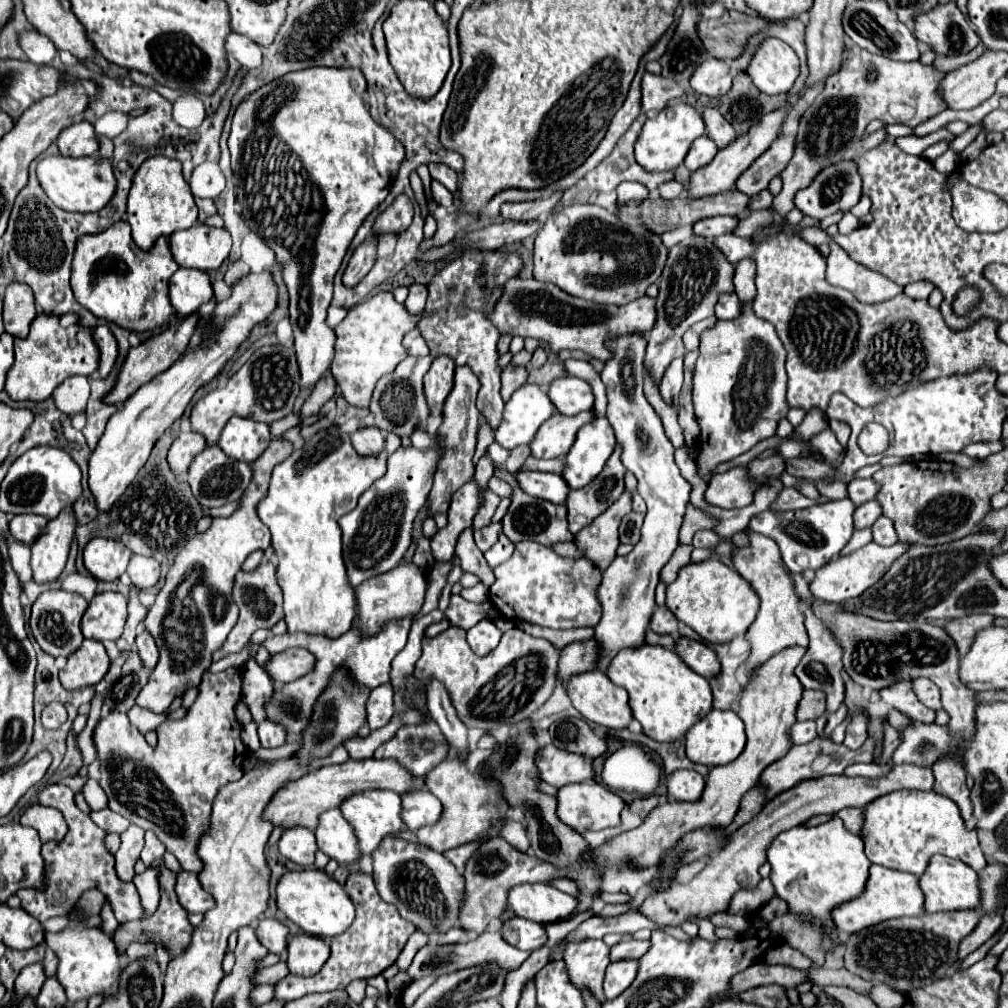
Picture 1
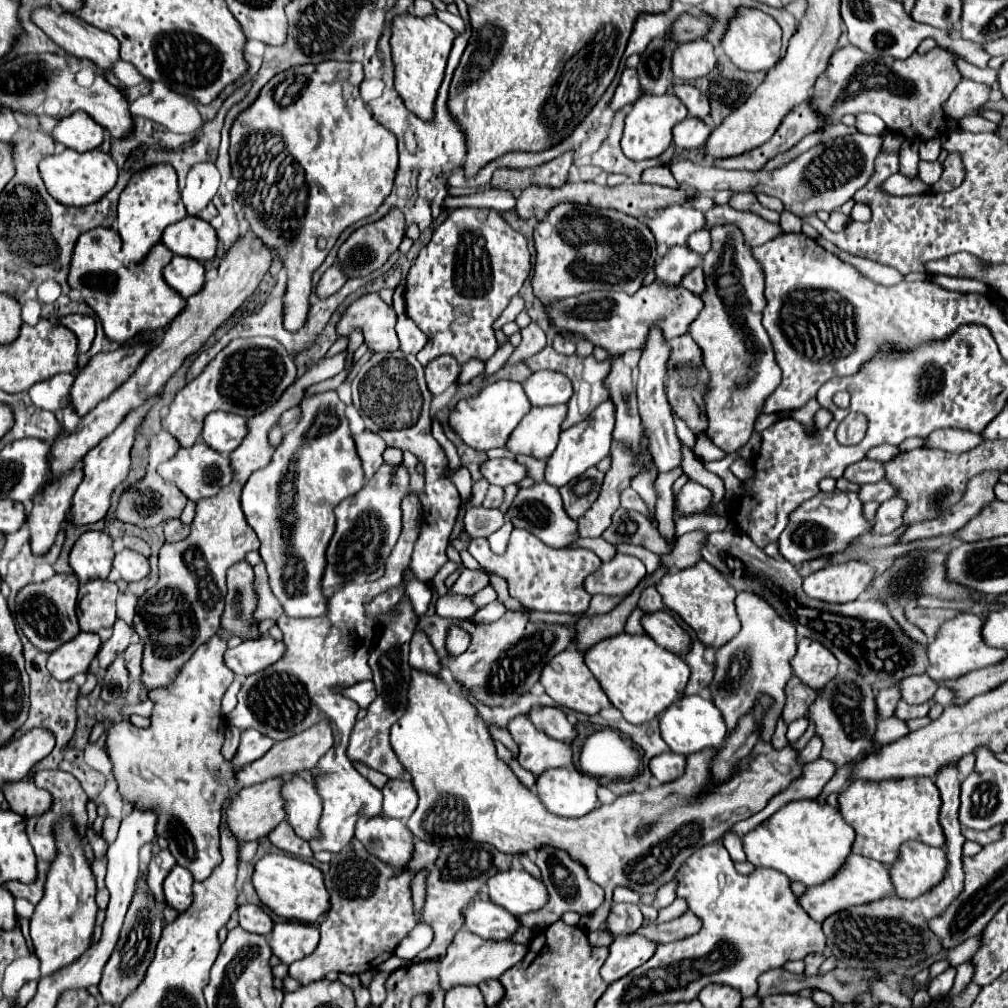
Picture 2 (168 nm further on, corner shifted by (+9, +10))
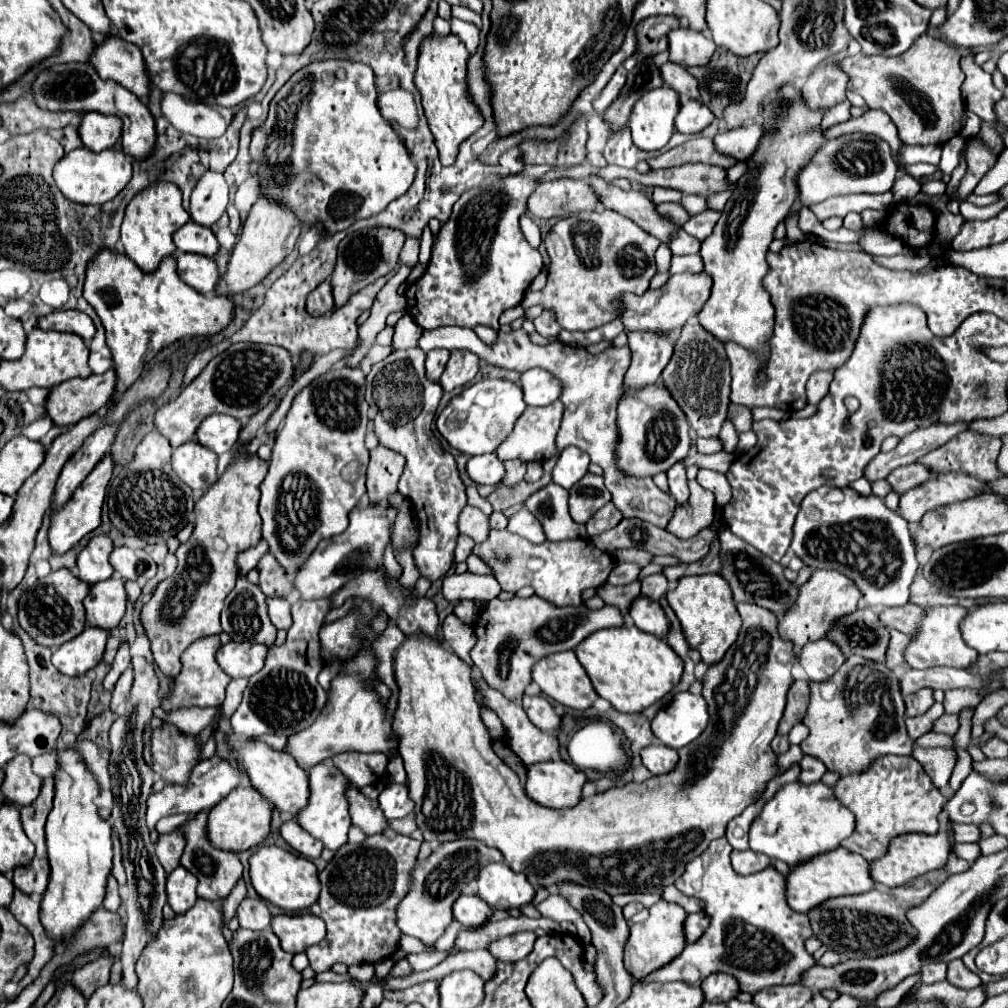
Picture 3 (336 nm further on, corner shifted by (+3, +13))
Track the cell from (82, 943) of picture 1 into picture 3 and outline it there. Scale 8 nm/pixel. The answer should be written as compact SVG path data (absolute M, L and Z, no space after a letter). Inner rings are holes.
M73 748L55 750L53 754L55 754L55 762L57 762L55 798L53 798L53 810L47 818L47 850L49 850L51 878L49 878L49 886L47 886L47 892L41 902L41 922L43 922L45 930L53 936L55 942L63 942L65 936L71 936L73 930L79 928L101 906L101 902L105 898L105 884L107 884L107 876L111 872L111 858L113 858L113 842L111 842L113 826L111 826L111 822L103 820L97 812L95 798L101 792L99 780L87 768L81 754Z

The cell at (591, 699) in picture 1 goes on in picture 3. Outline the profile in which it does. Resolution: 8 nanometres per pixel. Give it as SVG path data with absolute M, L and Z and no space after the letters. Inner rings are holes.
M573 650L541 658L533 666L531 678L545 696L575 710L585 710L599 698Z

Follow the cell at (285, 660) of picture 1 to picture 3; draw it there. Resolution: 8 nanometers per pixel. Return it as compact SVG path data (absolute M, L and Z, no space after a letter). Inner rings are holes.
M229 642L223 644L215 660L221 666L221 670L231 676L231 678L249 678L257 674L263 668L265 656L267 656L267 646L263 644L251 644L251 642Z

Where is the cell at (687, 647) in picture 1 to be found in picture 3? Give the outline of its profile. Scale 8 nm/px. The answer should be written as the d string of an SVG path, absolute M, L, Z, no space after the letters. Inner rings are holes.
M637 596L629 606L629 616L633 618L633 622L639 630L653 634L657 638L667 636L669 622L667 622L661 606L655 600L649 600L647 596Z

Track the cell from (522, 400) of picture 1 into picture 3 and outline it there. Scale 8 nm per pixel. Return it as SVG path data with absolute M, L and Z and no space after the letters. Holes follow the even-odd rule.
M481 380L465 388L455 396L447 408L437 416L437 430L449 442L451 448L465 452L469 456L495 452L495 448L509 436L513 424L525 410L523 390L519 384L507 380Z

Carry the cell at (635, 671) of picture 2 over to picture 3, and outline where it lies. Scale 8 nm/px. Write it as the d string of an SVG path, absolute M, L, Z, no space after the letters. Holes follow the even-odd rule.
M605 628L593 632L575 648L577 660L583 664L595 692L611 702L619 712L641 712L663 698L681 678L683 660L671 650L671 646L639 628Z

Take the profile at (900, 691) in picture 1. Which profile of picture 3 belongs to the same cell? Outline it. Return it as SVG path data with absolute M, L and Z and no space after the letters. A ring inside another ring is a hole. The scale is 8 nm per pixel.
M935 702L925 714L915 716L915 718L907 718L907 732L909 732L909 736L911 736L913 740L917 740L919 736L931 732L935 720L937 720L941 714L943 714L943 704L937 704L937 702Z

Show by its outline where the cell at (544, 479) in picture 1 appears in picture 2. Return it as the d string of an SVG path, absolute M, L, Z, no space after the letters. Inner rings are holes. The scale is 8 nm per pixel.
M489 459L481 465L481 473L491 485L499 487L505 487L509 483L521 483L529 477L527 467L517 463L515 459Z

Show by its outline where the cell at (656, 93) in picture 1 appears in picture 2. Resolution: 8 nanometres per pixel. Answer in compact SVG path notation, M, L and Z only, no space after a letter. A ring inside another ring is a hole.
M627 67L623 71L623 77L621 77L621 83L613 95L613 101L611 101L611 109L613 111L619 111L623 109L625 105L631 105L635 103L635 99L639 99L639 95L643 95L643 87L639 87L639 75L635 75L635 69L633 67Z

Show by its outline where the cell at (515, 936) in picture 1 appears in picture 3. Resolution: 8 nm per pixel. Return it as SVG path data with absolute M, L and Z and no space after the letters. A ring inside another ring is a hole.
M461 894L453 904L453 918L463 926L479 928L491 918L491 908L475 894Z

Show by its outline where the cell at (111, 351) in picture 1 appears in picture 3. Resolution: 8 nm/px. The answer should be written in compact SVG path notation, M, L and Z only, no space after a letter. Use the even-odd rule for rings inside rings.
M55 310L51 314L37 318L37 328L41 330L55 330L55 332L69 332L81 338L93 338L95 326L91 318L79 310Z

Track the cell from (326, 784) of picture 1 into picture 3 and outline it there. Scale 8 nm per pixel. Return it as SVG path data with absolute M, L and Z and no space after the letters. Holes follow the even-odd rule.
M237 786L231 790L231 794L221 800L217 806L211 808L207 818L207 838L209 842L219 850L229 852L243 852L257 844L261 844L269 830L271 830L271 804L263 800L261 794L257 794L251 786Z

